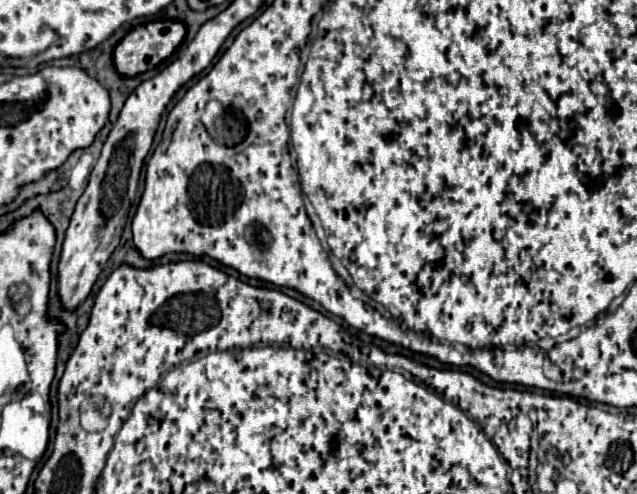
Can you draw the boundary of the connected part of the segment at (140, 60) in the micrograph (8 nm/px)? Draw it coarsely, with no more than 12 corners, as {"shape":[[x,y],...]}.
{"shape":[[178,20],[138,26],[114,50],[116,70],[138,76],[182,44]]}

